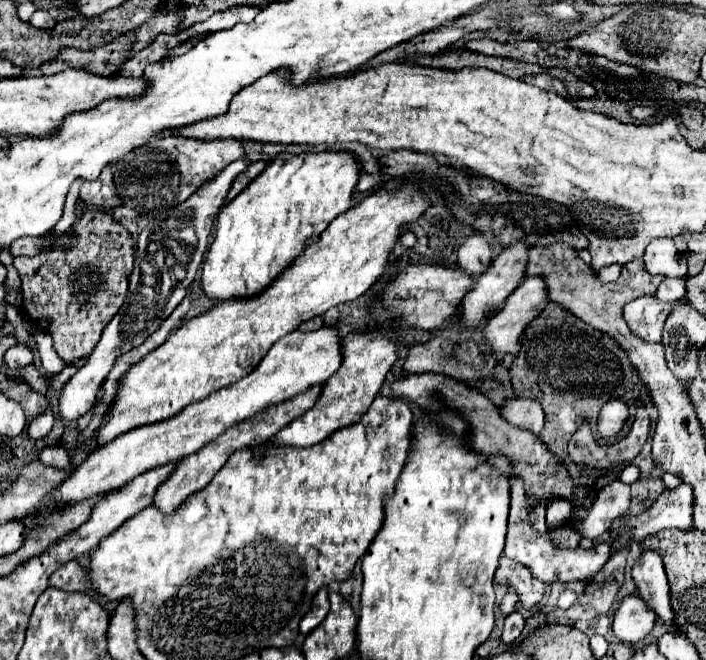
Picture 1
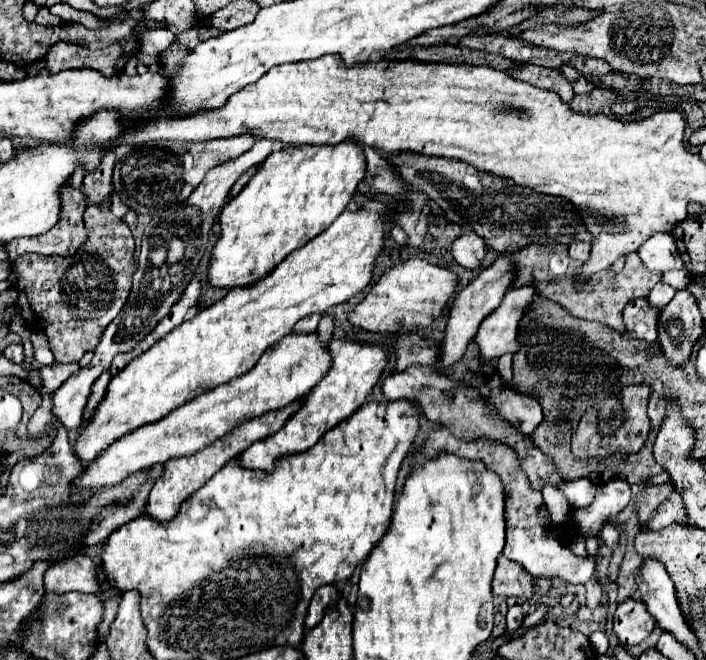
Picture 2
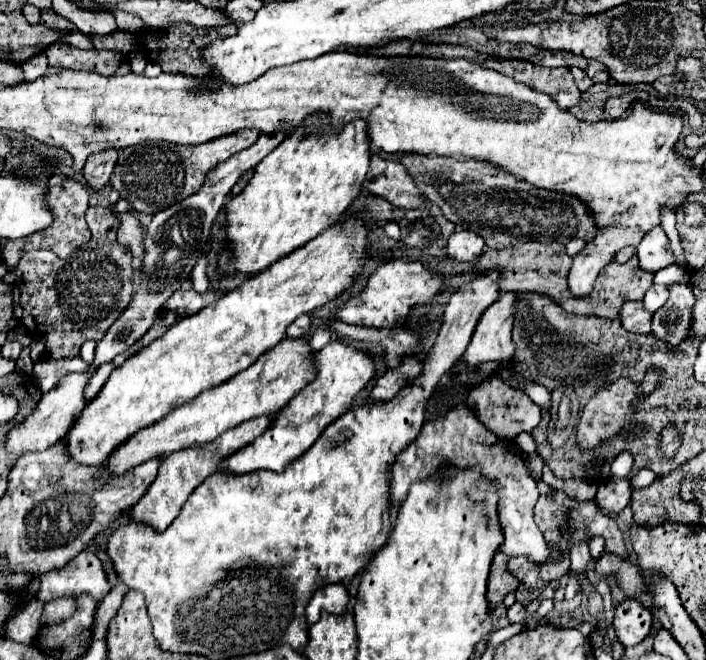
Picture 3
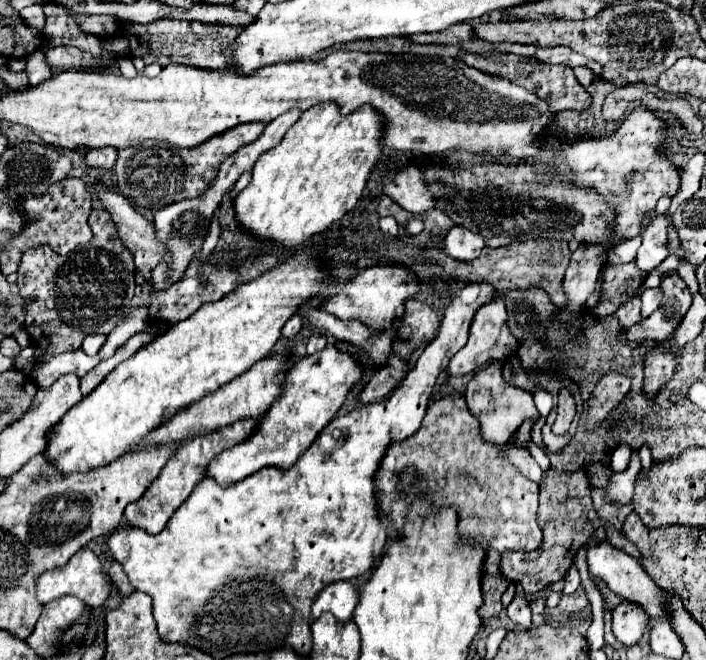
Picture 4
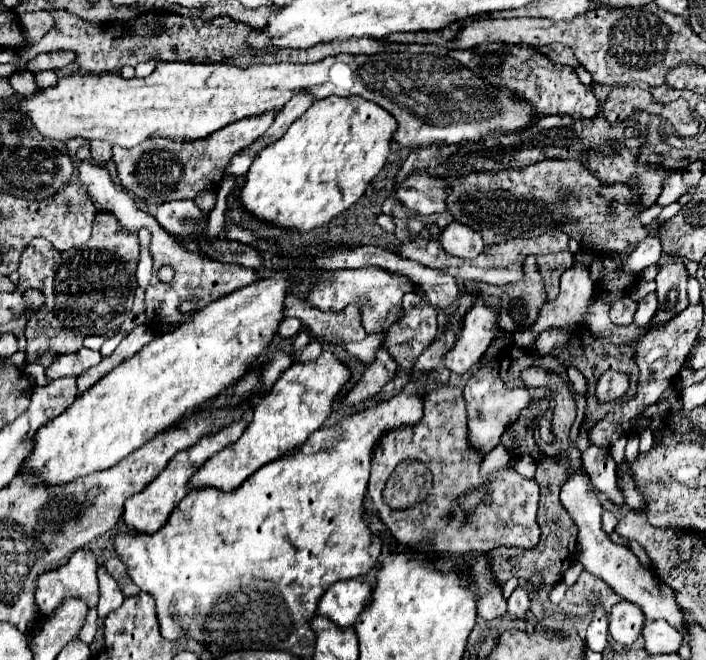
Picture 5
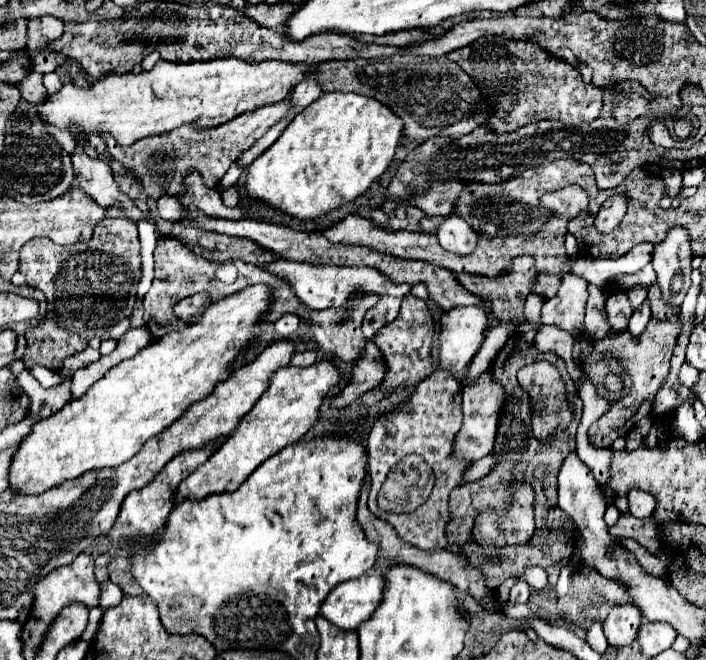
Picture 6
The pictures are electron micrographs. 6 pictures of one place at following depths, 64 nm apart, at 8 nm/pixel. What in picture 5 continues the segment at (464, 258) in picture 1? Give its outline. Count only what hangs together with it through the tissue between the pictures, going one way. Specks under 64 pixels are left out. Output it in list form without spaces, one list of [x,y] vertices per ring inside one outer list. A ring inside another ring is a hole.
[[[460,222],[448,224],[446,230],[442,232],[440,242],[448,254],[458,258],[476,258],[484,248],[482,236]]]

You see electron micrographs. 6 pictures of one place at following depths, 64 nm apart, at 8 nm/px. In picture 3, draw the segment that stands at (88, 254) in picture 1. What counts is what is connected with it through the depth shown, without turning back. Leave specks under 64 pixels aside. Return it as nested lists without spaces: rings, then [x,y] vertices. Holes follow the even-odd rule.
[[[90,206],[86,210],[86,222],[92,232],[92,238],[88,244],[84,244],[80,250],[76,250],[70,258],[58,258],[56,254],[48,250],[32,250],[26,252],[24,258],[14,268],[16,274],[16,286],[20,290],[20,306],[24,308],[22,324],[30,326],[32,332],[38,332],[40,338],[46,340],[46,352],[48,356],[56,358],[74,358],[80,354],[80,348],[86,340],[102,340],[104,332],[116,322],[120,312],[128,306],[134,294],[134,268],[132,268],[132,254],[128,248],[124,248],[116,240],[116,232],[120,228],[120,220],[116,220],[114,212],[110,208],[102,206]]]

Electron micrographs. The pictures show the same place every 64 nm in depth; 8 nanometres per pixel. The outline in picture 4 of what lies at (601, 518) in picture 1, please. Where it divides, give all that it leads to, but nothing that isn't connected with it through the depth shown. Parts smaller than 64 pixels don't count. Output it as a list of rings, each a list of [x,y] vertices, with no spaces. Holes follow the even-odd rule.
[[[632,454],[632,462],[630,462],[628,470],[622,472],[622,474],[612,474],[608,484],[602,488],[606,502],[618,504],[618,506],[624,506],[624,504],[632,502],[634,480],[640,472],[638,468],[640,468],[640,458],[638,458],[638,454]]]

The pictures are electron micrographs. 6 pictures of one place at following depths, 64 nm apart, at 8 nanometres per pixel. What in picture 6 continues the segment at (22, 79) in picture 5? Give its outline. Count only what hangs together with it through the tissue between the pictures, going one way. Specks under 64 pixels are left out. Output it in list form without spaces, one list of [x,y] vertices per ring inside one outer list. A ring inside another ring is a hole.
[[[32,72],[28,78],[24,78],[24,80],[22,80],[20,84],[16,84],[16,86],[18,86],[18,90],[20,90],[20,96],[26,98],[30,104],[40,104],[40,102],[48,96],[46,88],[42,86],[42,76],[36,74],[36,72]]]

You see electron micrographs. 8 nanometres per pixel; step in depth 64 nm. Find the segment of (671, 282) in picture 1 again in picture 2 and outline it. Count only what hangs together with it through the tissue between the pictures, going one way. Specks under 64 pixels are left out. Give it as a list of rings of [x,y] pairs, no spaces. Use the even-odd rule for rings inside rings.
[[[660,282],[660,284],[656,284],[656,288],[652,288],[648,300],[650,300],[650,304],[652,304],[654,308],[664,308],[664,306],[674,298],[674,292],[676,292],[674,286]]]

